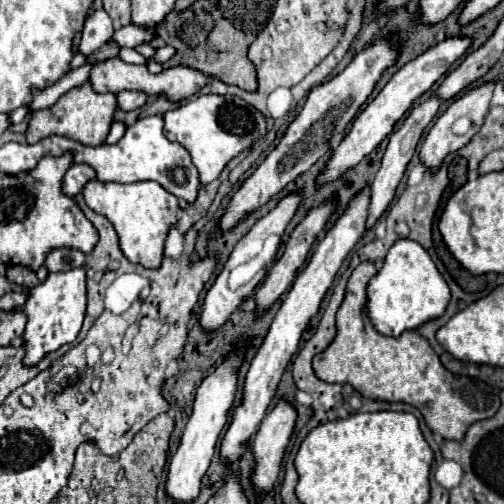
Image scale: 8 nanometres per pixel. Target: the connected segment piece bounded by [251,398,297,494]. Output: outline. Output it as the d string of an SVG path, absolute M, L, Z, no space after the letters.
M281 398L273 406L273 410L267 412L255 434L253 452L257 466L251 476L251 482L261 494L267 492L277 482L281 460L293 434L295 420L297 420L295 406L289 400Z

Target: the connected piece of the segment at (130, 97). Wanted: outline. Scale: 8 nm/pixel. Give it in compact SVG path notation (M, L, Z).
M123 90L117 94L117 100L119 100L119 108L123 112L131 112L131 110L137 110L141 106L145 106L147 102L147 94L145 92L131 92L131 90Z

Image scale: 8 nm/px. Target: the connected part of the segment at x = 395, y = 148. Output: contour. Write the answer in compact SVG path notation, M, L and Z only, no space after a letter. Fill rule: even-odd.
M431 96L431 98L429 98L429 100L425 100L423 104L415 106L415 108L413 108L413 112L411 112L411 114L407 116L407 120L403 122L403 126L401 126L395 134L391 134L389 146L387 146L385 156L383 156L383 162L381 162L381 168L379 168L379 172L377 172L377 176L375 176L373 184L371 184L369 216L367 216L367 222L365 222L367 230L369 230L369 228L371 228L371 226L379 220L379 216L381 216L381 214L387 210L387 206L391 204L391 200L393 200L393 196L395 196L395 190L397 190L397 184L401 182L401 178L403 178L403 174L405 174L405 168L407 168L407 164L409 164L411 156L415 154L417 142L419 142L419 138L421 138L423 130L427 128L427 124L435 118L435 114L437 114L439 106L441 106L441 102L439 102L435 96Z

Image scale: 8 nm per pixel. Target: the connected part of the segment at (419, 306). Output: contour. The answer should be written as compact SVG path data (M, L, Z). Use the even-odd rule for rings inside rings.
M401 238L391 246L381 270L369 284L367 296L367 312L375 330L393 338L401 336L405 330L419 330L423 324L443 316L451 298L449 286L435 268L427 250L409 238Z

